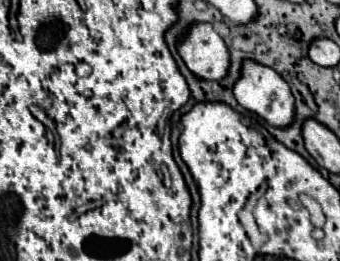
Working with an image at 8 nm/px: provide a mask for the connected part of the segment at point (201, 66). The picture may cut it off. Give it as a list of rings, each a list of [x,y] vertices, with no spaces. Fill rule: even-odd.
[[[191,22],[189,30],[183,34],[183,38],[177,42],[177,52],[181,54],[187,68],[205,80],[221,80],[229,68],[229,52],[223,42],[223,38],[213,30],[209,22]]]

